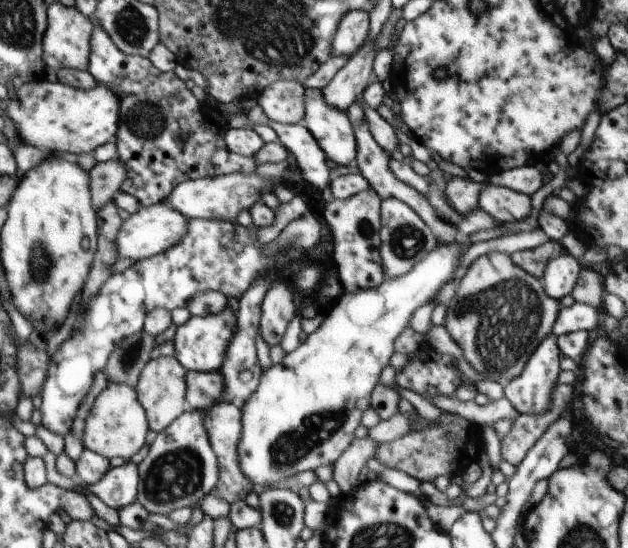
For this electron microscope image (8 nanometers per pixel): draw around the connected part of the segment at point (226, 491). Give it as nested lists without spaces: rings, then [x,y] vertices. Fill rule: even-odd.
[[[218,402],[205,410],[202,418],[202,426],[205,427],[207,435],[218,461],[218,481],[214,487],[214,494],[232,504],[235,501],[244,500],[249,493],[253,492],[253,484],[247,479],[241,469],[239,469],[239,453],[237,453],[237,443],[241,439],[241,413],[242,410],[233,403]]]

